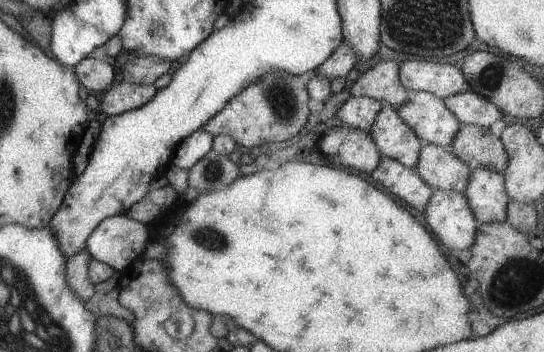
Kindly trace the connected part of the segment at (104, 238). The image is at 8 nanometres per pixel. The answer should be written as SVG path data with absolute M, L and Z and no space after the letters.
M126 213L105 217L86 238L87 252L92 260L121 273L145 253L145 227L143 223L130 219Z

